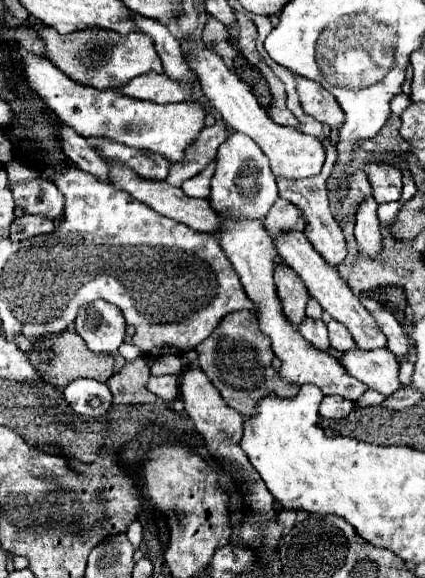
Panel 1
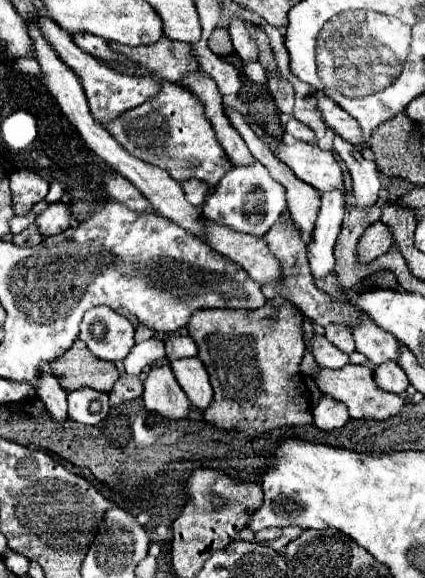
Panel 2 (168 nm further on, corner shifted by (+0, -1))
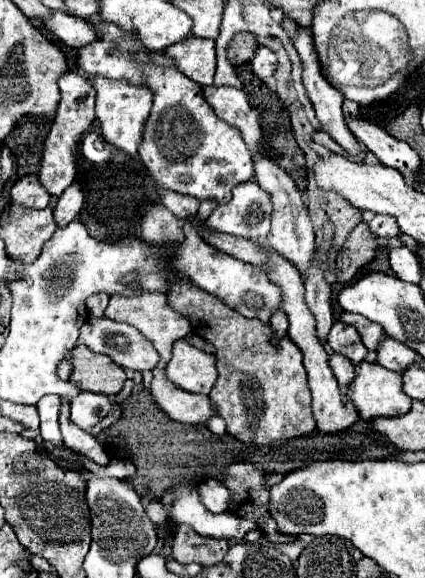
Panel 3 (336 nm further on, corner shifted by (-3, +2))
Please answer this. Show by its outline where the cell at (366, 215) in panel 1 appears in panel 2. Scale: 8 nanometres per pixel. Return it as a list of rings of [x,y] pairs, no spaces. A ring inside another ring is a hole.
[[[341,136],[333,138],[333,150],[347,164],[347,170],[353,178],[353,196],[357,200],[357,208],[367,214],[369,208],[377,202],[381,190],[381,178],[375,162],[371,158],[363,158],[351,150],[351,144]]]

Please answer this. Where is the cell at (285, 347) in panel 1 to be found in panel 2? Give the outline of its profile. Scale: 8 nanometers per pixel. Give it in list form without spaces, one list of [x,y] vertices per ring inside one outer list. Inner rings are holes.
[[[345,364],[343,368],[331,370],[331,368],[319,368],[315,372],[315,384],[319,386],[321,392],[325,392],[327,396],[333,396],[335,400],[343,402],[349,408],[349,416],[351,418],[373,418],[373,420],[385,420],[393,414],[397,414],[401,410],[401,406],[405,404],[405,400],[397,394],[389,394],[377,388],[377,384],[373,382],[373,368],[371,366],[355,366],[355,364]]]

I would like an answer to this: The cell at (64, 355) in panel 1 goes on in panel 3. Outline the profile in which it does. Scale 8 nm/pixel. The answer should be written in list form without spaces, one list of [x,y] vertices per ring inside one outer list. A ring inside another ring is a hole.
[[[86,345],[74,347],[74,371],[70,375],[70,383],[80,387],[82,391],[116,395],[124,387],[126,373],[120,365],[116,365],[108,355],[100,355],[90,351]]]

